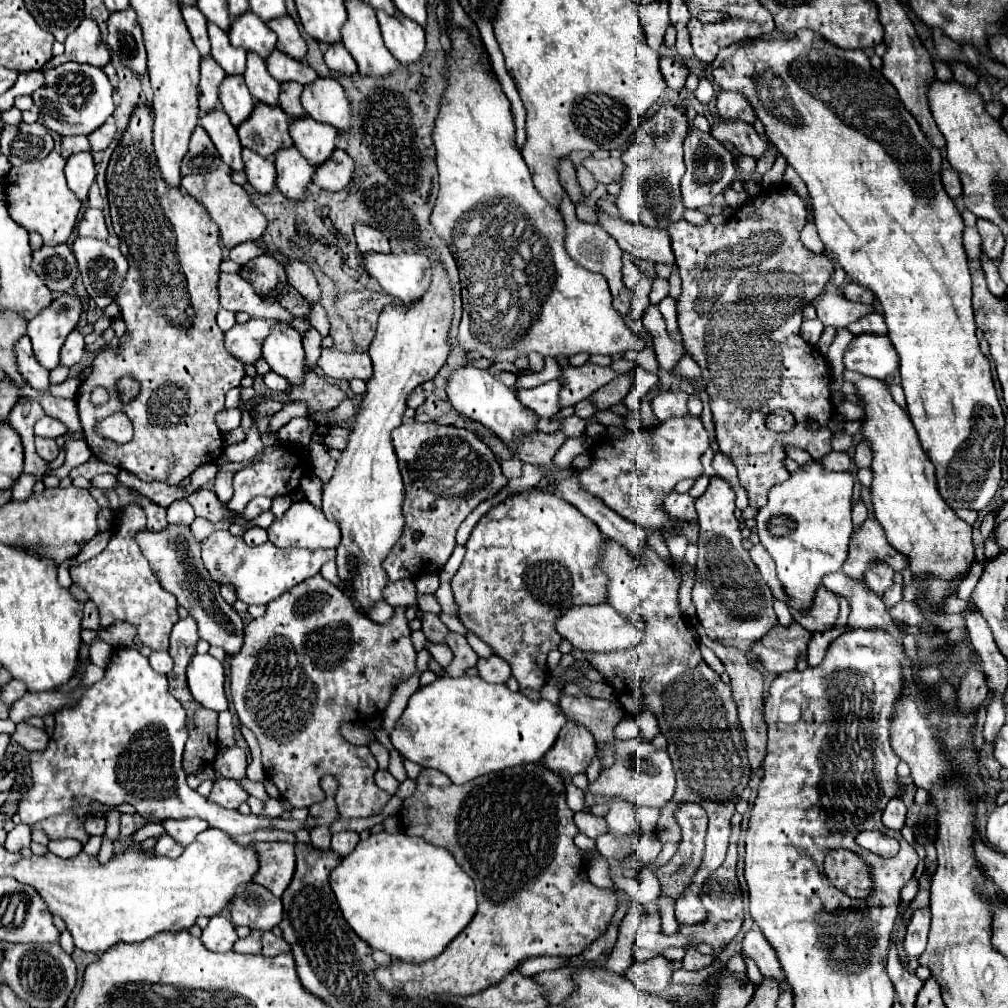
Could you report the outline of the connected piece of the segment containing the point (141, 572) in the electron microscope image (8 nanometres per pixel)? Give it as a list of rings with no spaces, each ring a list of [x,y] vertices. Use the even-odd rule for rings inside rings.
[[[130,502],[122,508],[118,522],[112,526],[108,546],[92,560],[70,568],[70,574],[72,580],[84,588],[90,594],[90,600],[98,606],[102,628],[108,628],[116,620],[124,620],[136,626],[136,638],[142,640],[144,646],[150,646],[152,650],[168,650],[168,636],[172,626],[180,620],[176,612],[178,602],[174,594],[166,592],[158,584],[148,560],[142,556],[134,540],[140,530],[146,530],[146,514],[138,504]]]

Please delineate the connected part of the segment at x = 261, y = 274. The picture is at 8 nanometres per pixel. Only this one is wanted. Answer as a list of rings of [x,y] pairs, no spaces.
[[[262,254],[250,260],[246,266],[242,266],[240,276],[254,286],[256,294],[264,298],[280,294],[280,290],[286,286],[284,266],[270,254]]]

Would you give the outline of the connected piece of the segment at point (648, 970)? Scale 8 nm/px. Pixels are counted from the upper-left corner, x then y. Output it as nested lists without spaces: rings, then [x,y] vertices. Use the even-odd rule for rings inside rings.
[[[656,956],[646,962],[634,962],[628,970],[626,976],[644,992],[648,994],[660,994],[672,978],[672,970],[666,958]]]

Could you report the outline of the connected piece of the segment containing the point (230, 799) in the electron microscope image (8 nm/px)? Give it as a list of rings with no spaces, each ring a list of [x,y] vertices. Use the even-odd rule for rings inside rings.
[[[218,778],[212,786],[208,800],[222,808],[238,808],[242,802],[248,800],[248,792],[244,788],[240,788],[240,784],[234,780]]]

